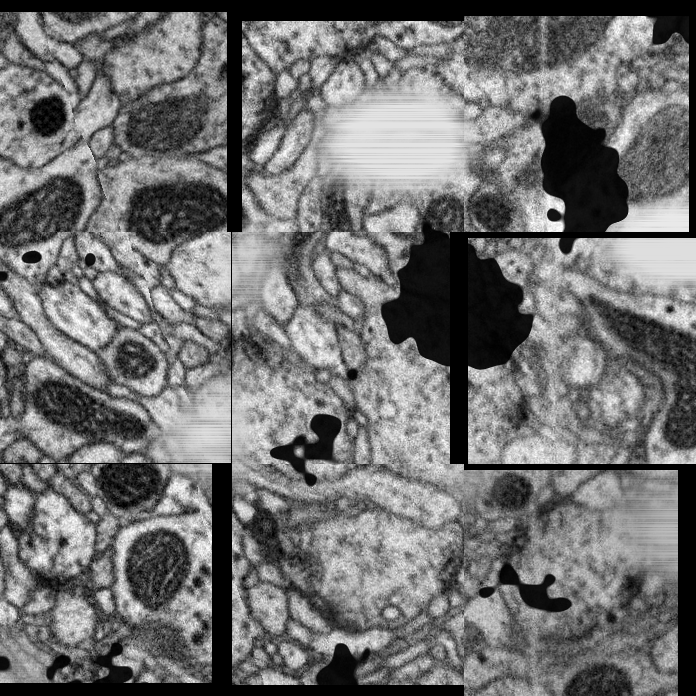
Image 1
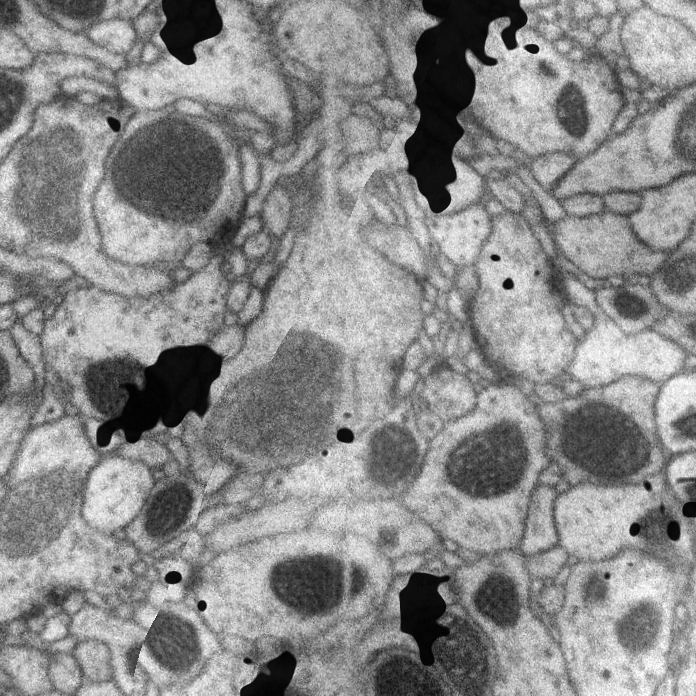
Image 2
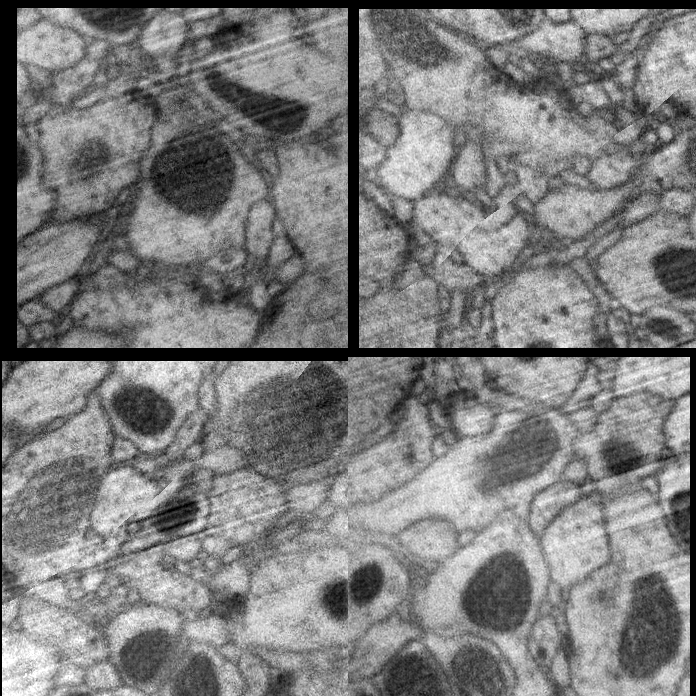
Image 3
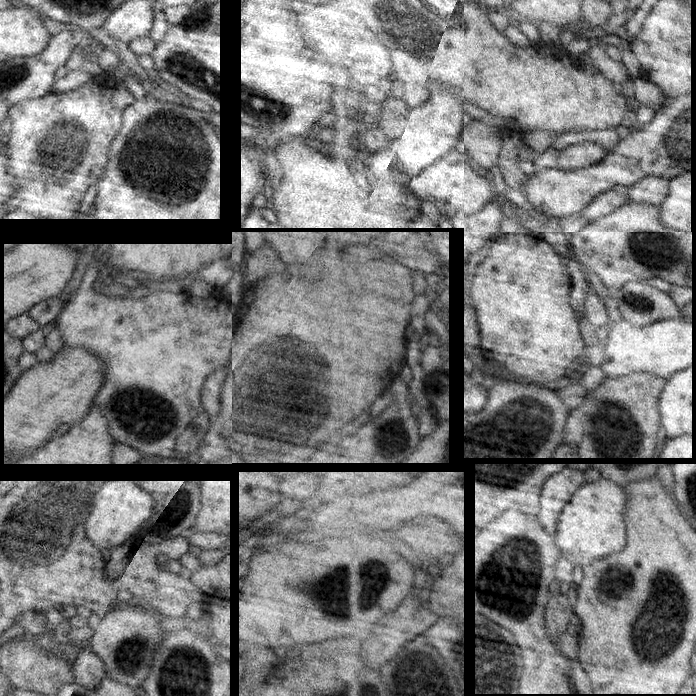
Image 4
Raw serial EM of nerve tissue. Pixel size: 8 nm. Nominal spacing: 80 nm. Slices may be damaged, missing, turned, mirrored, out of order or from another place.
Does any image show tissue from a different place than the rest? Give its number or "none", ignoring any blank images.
1

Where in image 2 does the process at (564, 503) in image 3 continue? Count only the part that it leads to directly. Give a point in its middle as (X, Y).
(541, 535)

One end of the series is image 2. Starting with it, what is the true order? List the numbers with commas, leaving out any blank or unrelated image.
2, 4, 3

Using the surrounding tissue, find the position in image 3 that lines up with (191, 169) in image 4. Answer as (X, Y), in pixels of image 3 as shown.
(216, 183)

